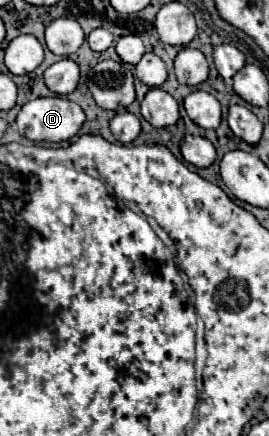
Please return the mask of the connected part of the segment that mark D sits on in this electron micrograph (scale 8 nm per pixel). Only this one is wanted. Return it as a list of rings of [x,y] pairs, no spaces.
[[[38,97],[28,101],[18,117],[18,133],[28,141],[60,143],[72,139],[84,125],[84,111],[66,97]]]

